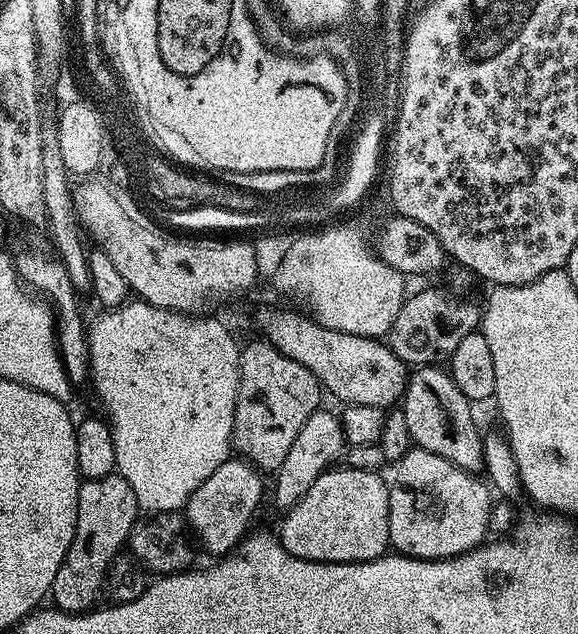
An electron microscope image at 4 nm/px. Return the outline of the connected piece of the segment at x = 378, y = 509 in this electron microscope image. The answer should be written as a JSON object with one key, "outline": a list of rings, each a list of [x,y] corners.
{"outline":[[[332,467],[314,479],[310,491],[283,514],[278,540],[284,550],[303,561],[326,561],[334,565],[355,565],[385,556],[390,549],[390,485],[380,476],[370,469]]]}

